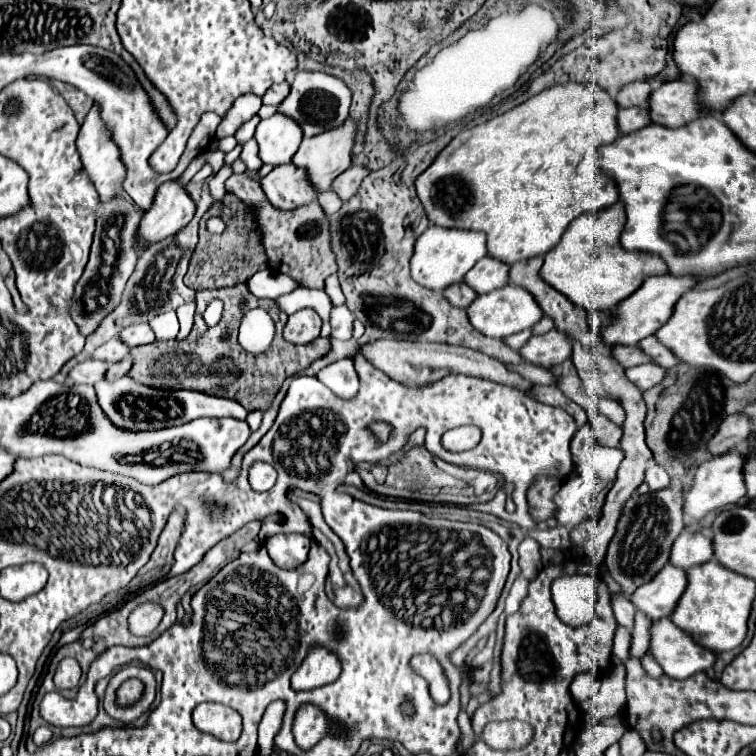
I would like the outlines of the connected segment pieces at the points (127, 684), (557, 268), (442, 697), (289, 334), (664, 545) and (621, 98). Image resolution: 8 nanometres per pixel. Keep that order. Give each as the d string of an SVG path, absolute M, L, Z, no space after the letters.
M128 679L116 691L118 704L130 707L130 705L134 705L134 703L140 701L142 693L144 693L144 683L140 679Z
M622 201L602 211L576 217L562 235L560 243L546 253L540 271L544 281L548 281L548 285L558 289L578 307L584 307L588 313L616 307L620 301L630 297L644 283L646 277L660 275L668 269L664 265L664 259L656 253L624 249L620 243L620 233L624 225L626 211Z
M416 655L416 657L412 657L412 669L416 669L416 673L420 673L430 683L434 701L446 703L450 699L448 679L444 675L442 665L436 661L436 657L432 657L432 655Z
M312 309L300 310L288 317L284 327L284 339L290 343L310 343L320 335L322 319Z
M668 487L656 493L648 493L636 501L636 495L624 505L620 525L616 527L616 537L612 537L606 553L606 569L620 583L622 595L630 599L634 591L648 583L670 559L670 549L676 537L684 529L682 519L682 495L672 493Z
M634 81L622 87L622 91L616 95L616 101L620 107L632 107L632 105L644 105L650 97L650 83L648 81Z

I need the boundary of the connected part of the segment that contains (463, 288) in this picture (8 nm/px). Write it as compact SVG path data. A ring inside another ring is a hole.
M462 281L462 283L456 283L456 285L446 287L446 289L444 289L444 297L446 297L452 305L456 305L456 307L468 307L468 305L476 299L476 291Z

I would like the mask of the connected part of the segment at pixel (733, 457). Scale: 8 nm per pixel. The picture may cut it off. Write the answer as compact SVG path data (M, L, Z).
M734 449L734 451L728 451L724 455L712 457L704 465L700 465L696 475L694 475L694 485L690 487L690 491L686 495L684 515L688 519L702 519L706 513L710 513L714 509L720 509L720 507L726 507L726 505L732 505L740 497L744 497L746 495L746 487L744 487L742 471L744 471L746 459L748 459L748 455L744 451Z

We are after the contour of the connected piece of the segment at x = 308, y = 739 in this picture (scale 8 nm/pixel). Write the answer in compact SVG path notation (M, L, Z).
M304 705L304 709L296 713L294 737L301 749L311 749L328 734L333 734L333 730L328 725L328 721L324 721L324 713L320 713L320 709L312 709L312 705Z

